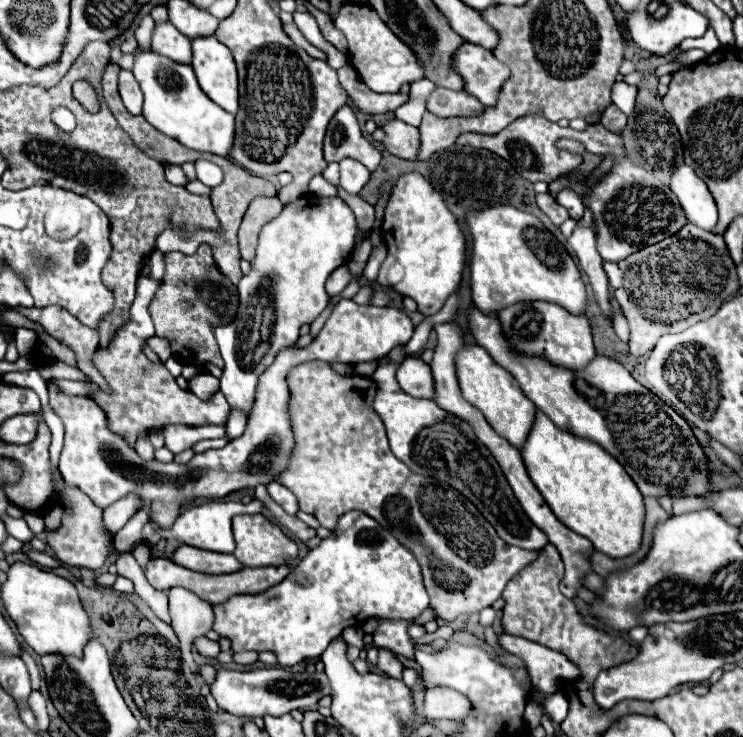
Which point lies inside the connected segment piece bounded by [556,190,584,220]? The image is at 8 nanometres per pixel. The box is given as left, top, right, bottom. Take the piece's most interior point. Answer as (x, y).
(566, 198)

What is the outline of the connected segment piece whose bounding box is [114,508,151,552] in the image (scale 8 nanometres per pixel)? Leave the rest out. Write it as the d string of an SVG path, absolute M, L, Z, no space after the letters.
M148 508L140 509L114 537L114 546L119 552L131 551L135 544L142 541L141 532L145 522L150 520L151 511Z

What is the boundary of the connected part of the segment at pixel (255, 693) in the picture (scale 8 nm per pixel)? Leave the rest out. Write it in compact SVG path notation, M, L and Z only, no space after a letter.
M258 668L250 672L238 670L218 670L216 682L210 686L218 706L234 716L240 718L254 718L254 716L282 716L292 710L312 710L324 696L332 696L330 682L326 674L294 674L284 668Z

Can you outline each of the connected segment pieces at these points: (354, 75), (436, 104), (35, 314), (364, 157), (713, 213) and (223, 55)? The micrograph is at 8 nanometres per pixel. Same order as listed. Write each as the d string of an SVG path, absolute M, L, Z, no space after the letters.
M348 64L338 70L338 78L340 78L340 86L344 86L344 90L346 90L348 98L352 100L352 104L356 106L356 110L370 114L370 116L394 112L410 98L408 94L402 94L402 92L398 92L398 94L374 94L374 92L370 92L364 86L364 82L360 80L358 72L354 72L354 68L350 68Z
M434 88L426 100L426 110L438 118L462 118L482 114L484 104L464 90L454 92L448 88Z
M48 306L48 308L10 308L26 316L28 320L36 322L42 326L42 330L56 338L60 344L68 346L74 350L76 354L76 360L78 360L78 368L84 372L84 370L92 370L92 382L102 388L108 390L108 384L104 380L103 376L100 376L96 372L96 368L90 364L92 360L92 354L96 352L98 348L98 332L92 330L92 328L86 328L84 324L80 324L76 318L72 318L64 308L58 308L58 306Z
M342 106L330 120L324 138L324 158L326 162L340 162L344 158L354 158L362 162L370 172L374 172L382 160L380 152L360 134L356 114L350 106Z
M686 164L678 166L672 174L670 190L678 196L688 216L688 222L704 230L714 228L714 224L718 222L718 210L716 210L714 198L710 196L710 190L702 182L702 178L696 176L692 168L688 168Z
M214 36L192 40L192 68L202 92L230 114L238 110L238 74L230 50Z

